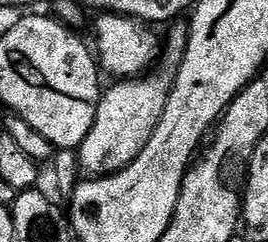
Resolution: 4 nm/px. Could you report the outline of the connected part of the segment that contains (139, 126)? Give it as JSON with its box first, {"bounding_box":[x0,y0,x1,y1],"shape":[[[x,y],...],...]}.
{"bounding_box":[77,21,189,175],"shape":[[[176,21],[171,28],[167,34],[167,42],[165,38],[161,46],[161,61],[154,69],[138,78],[116,81],[111,84],[115,86],[109,87],[108,90],[106,87],[100,93],[93,128],[89,128],[89,136],[85,136],[83,143],[77,147],[79,166],[87,173],[84,175],[116,174],[118,170],[133,164],[133,160],[137,160],[145,144],[149,144],[149,136],[153,136],[157,124],[161,124],[161,112],[165,112],[169,92],[173,88],[189,42],[189,26],[186,21]]]}

